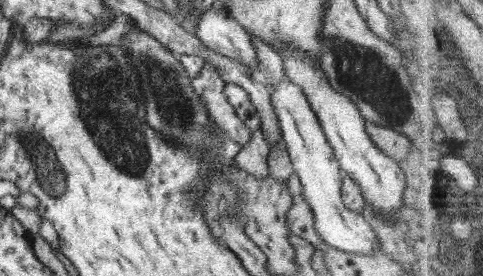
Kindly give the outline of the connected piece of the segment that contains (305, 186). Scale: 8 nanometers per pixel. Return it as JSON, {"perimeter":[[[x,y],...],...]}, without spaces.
{"perimeter":[[[283,81],[272,86],[270,99],[274,113],[278,116],[282,139],[288,150],[293,169],[302,186],[304,200],[314,215],[317,235],[329,245],[345,253],[369,256],[375,250],[383,250],[371,225],[360,212],[353,212],[344,206],[341,197],[343,171],[335,158],[321,128],[320,120],[312,112],[310,104],[299,86]]]}

